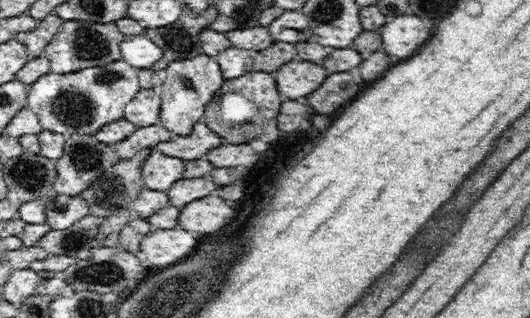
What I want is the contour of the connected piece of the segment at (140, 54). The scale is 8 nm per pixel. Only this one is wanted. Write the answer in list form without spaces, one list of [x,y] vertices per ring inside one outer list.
[[[146,35],[125,38],[120,44],[120,49],[123,61],[136,70],[152,68],[164,53],[163,49],[159,48]]]

